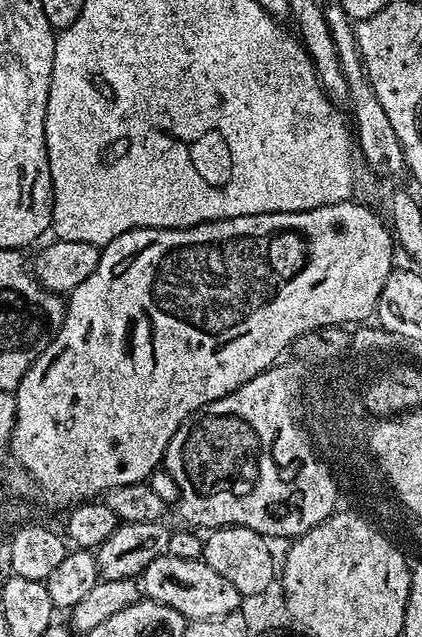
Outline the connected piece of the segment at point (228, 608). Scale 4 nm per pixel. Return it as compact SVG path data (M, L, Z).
M168 555L155 558L139 575L142 594L150 601L158 601L179 611L189 621L206 621L231 615L242 608L243 598L219 571L211 571L204 559L175 559Z

